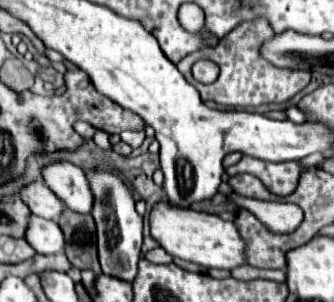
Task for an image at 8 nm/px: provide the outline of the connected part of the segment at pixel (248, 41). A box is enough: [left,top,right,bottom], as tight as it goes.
[176,20,310,108]

